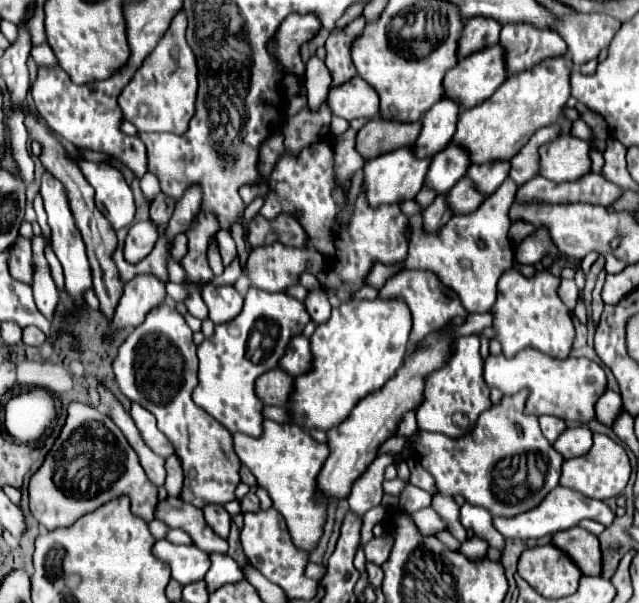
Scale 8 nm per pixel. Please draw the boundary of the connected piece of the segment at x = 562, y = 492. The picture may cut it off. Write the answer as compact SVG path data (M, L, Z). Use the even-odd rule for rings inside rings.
M556 487L554 491L550 491L546 495L546 499L542 499L542 503L538 507L534 507L532 511L524 511L512 519L500 519L500 517L492 517L492 525L496 531L500 531L506 539L540 539L544 535L554 535L558 531L576 527L578 521L582 519L592 519L598 521L602 525L612 525L614 521L614 513L610 511L610 507L602 501L596 499L588 499L584 495L580 495L578 491L566 489L566 487Z

